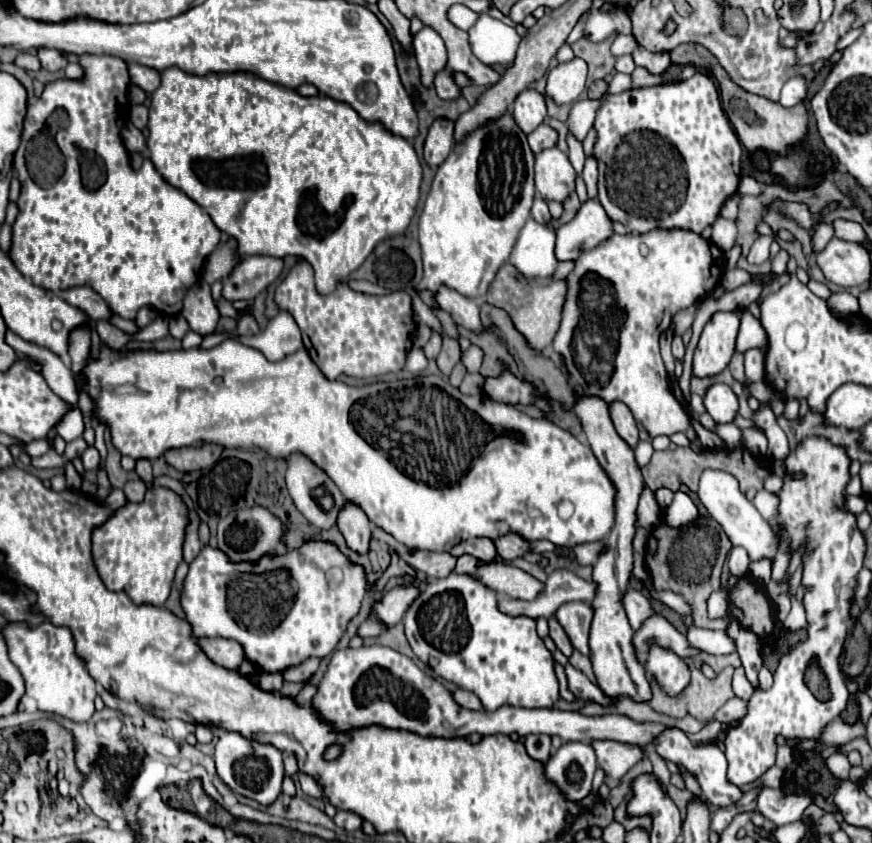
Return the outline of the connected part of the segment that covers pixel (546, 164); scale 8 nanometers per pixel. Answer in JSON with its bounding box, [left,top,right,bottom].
[536,148,576,202]

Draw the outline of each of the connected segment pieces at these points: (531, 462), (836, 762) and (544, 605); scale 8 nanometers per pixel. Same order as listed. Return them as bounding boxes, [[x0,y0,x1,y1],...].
[[78,338,616,552],[826,754,851,779],[498,570,594,618]]

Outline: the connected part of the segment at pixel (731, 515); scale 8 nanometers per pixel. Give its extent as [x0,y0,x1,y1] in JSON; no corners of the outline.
[698,470,778,560]

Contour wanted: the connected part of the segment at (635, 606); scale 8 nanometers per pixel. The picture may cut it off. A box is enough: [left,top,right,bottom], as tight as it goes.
[622,588,654,630]

